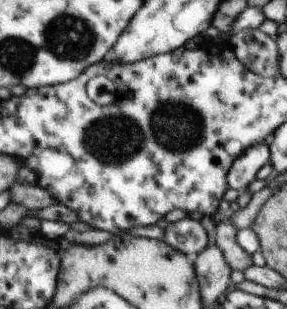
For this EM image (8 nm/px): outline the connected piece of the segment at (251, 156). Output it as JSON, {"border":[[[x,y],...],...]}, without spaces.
{"border":[[[259,142],[255,146],[249,146],[228,170],[228,184],[231,189],[236,189],[239,193],[254,180],[255,173],[269,163],[270,151],[268,144]]]}

